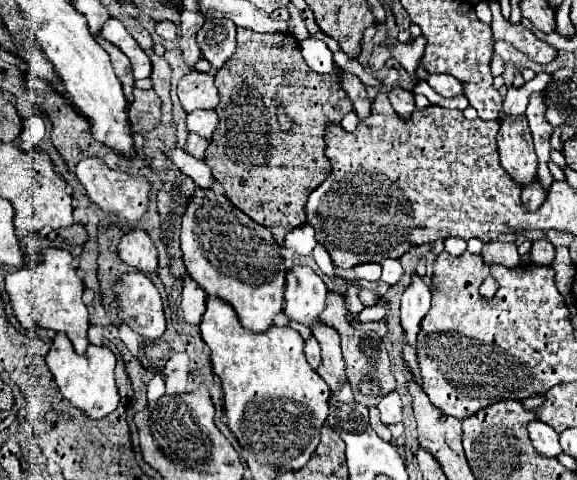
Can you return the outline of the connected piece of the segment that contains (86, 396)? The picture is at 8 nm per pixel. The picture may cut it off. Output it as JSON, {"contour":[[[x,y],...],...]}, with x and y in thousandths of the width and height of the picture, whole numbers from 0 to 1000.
{"contour":[[[107,692],[97,696],[90,725],[80,742],[80,758],[107,817],[107,825],[114,833],[121,833],[125,846],[132,846],[135,854],[142,854],[153,871],[159,875],[173,875],[180,867],[187,867],[191,858],[201,854],[208,825],[205,825],[205,808],[198,796],[198,733],[187,721],[163,721],[156,717],[149,738],[132,738],[125,717],[118,717],[118,700],[111,700]]]}

